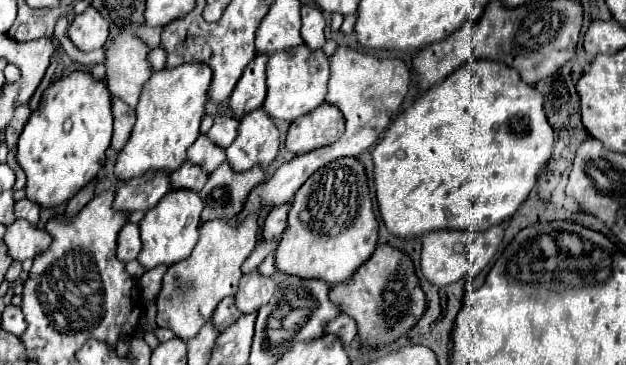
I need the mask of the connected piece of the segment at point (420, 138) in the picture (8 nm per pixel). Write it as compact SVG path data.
M479 60L479 62L469 62L465 66L461 66L459 70L455 70L449 78L445 78L443 82L439 82L437 86L433 86L431 90L427 90L423 96L419 96L411 108L407 108L407 112L399 114L399 118L389 126L389 130L385 132L383 140L371 150L373 156L373 164L375 164L375 196L379 202L379 212L381 218L387 226L387 230L397 236L397 238L421 238L427 232L435 232L435 230L471 230L471 232L483 232L495 224L503 224L507 222L517 210L519 206L525 202L525 198L529 196L531 188L537 182L537 176L541 172L541 168L547 164L547 160L551 158L551 148L555 142L555 132L549 126L545 112L543 112L543 98L541 94L529 86L523 84L519 80L519 72L515 72L513 68L505 66L505 64L497 64L491 60Z

